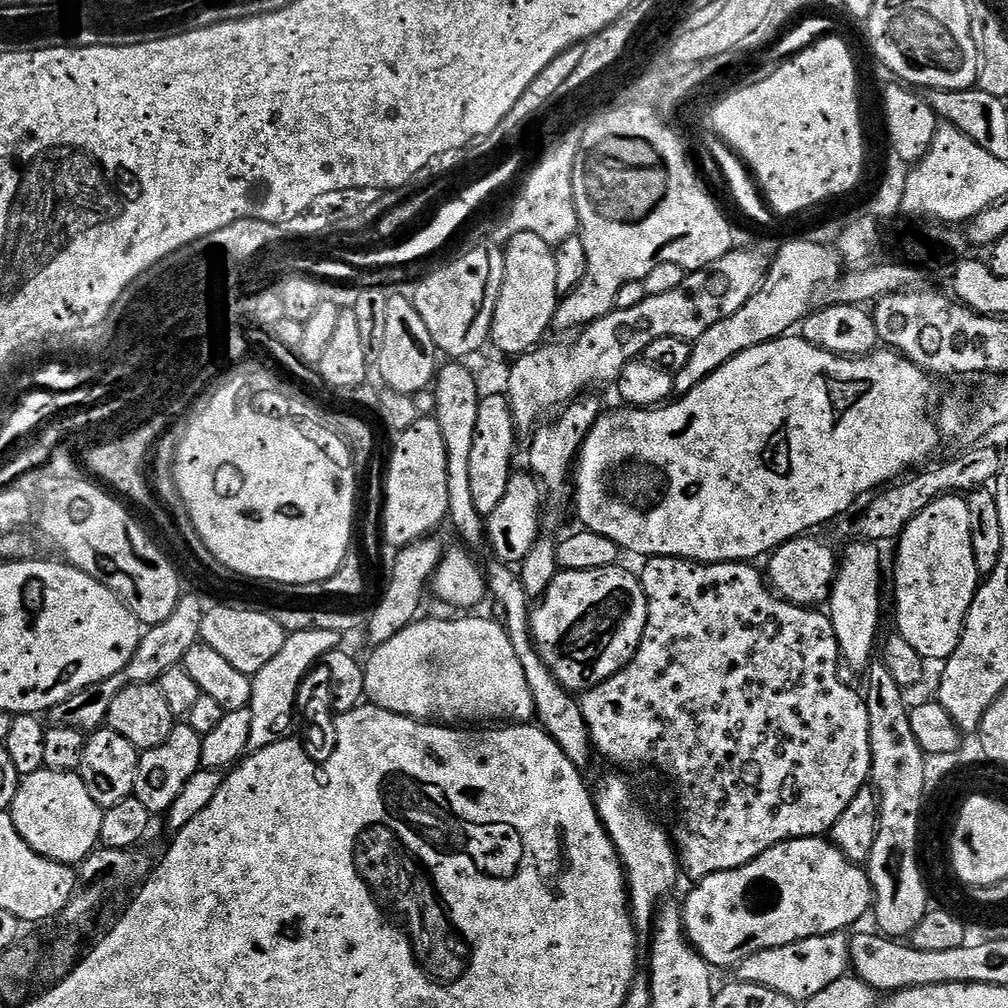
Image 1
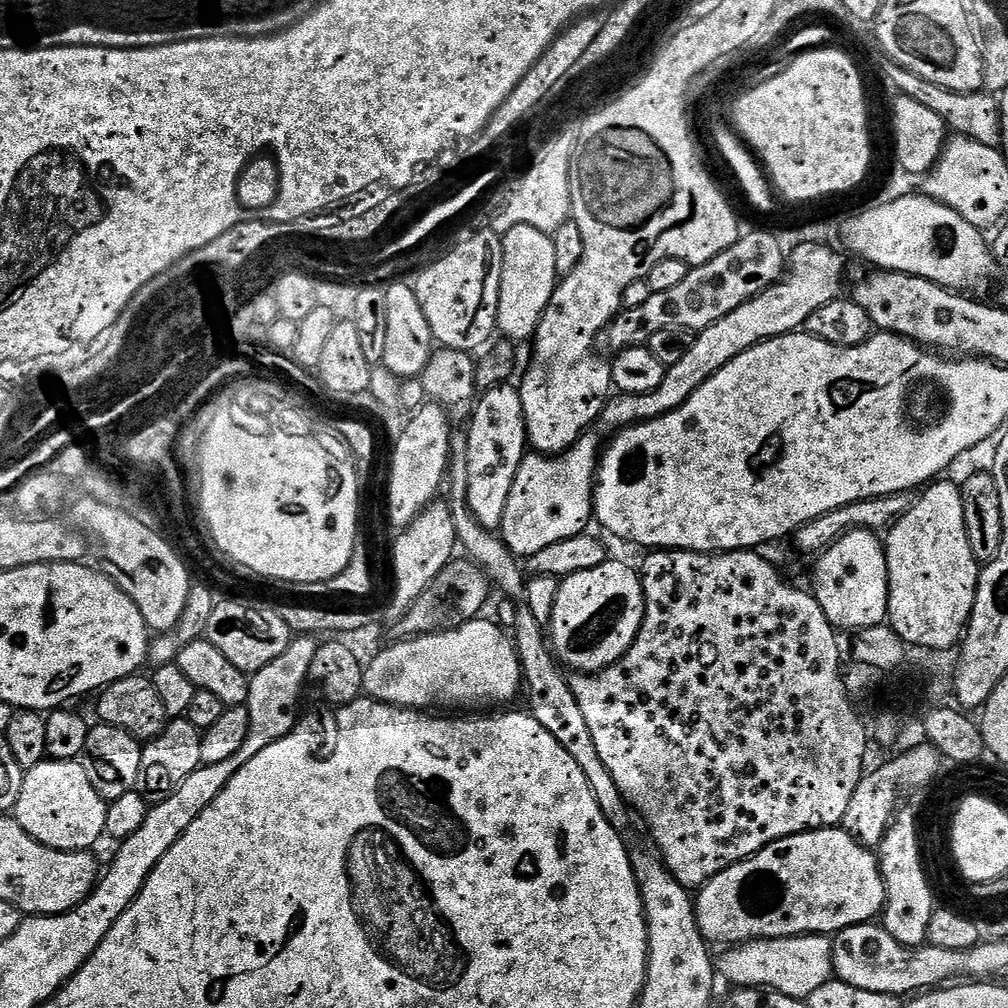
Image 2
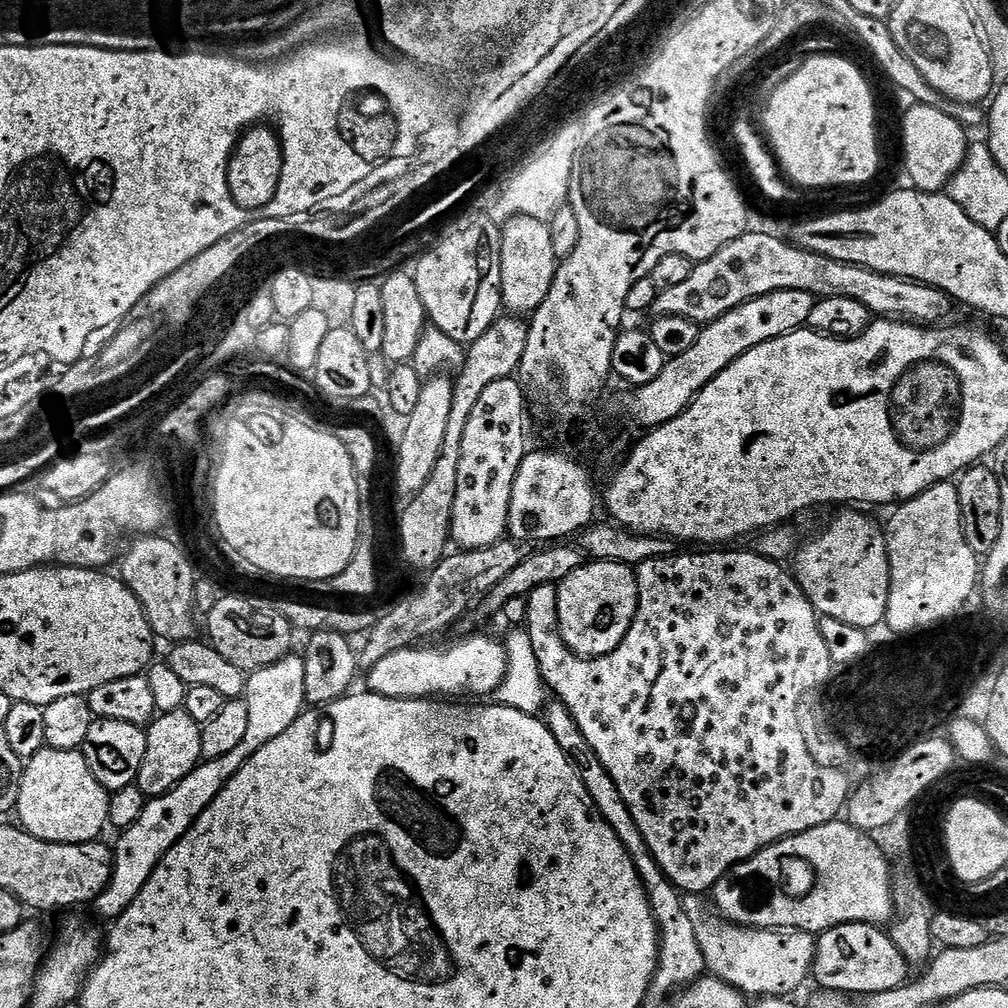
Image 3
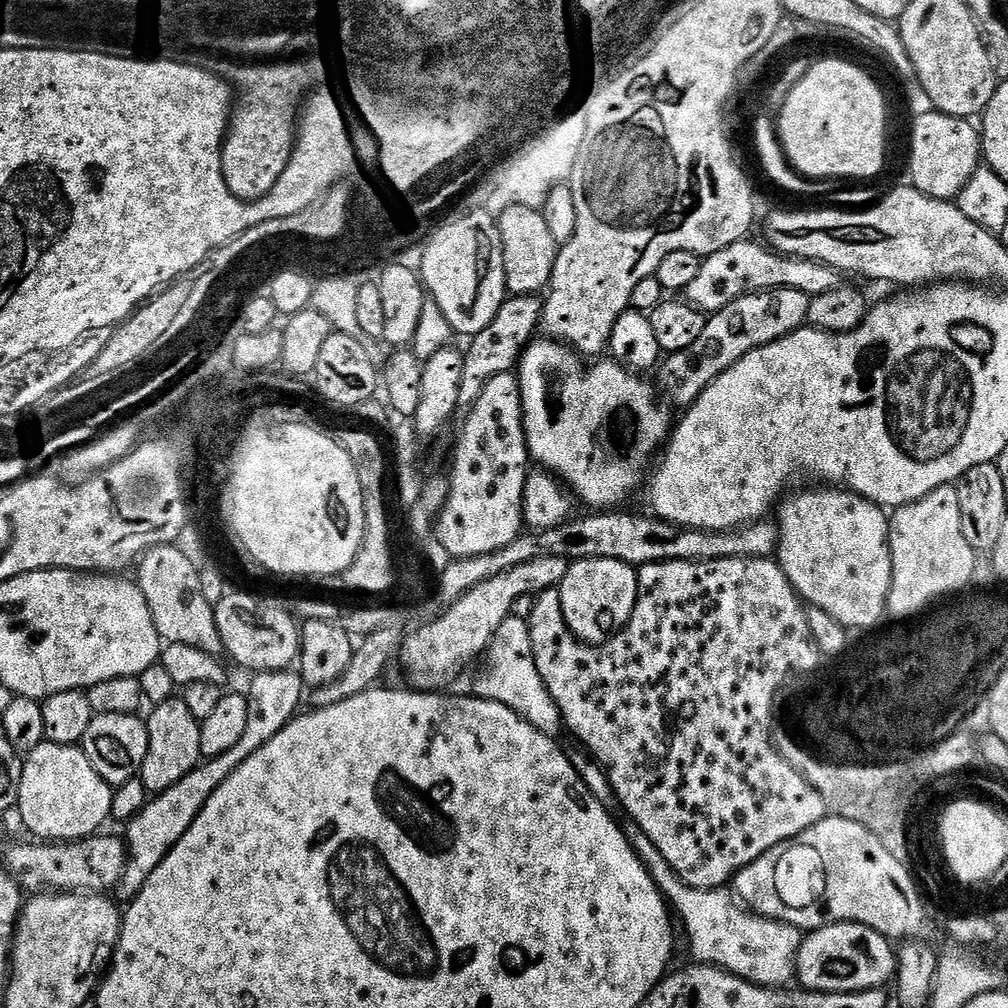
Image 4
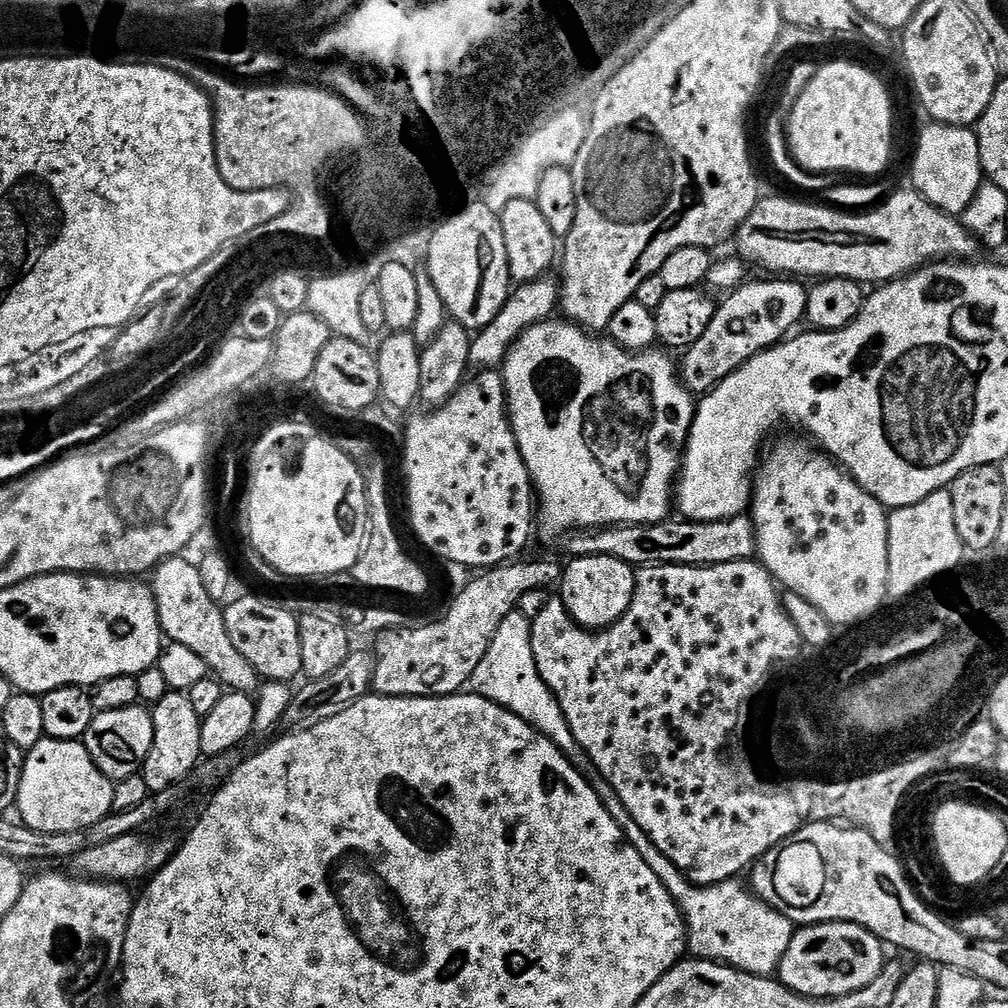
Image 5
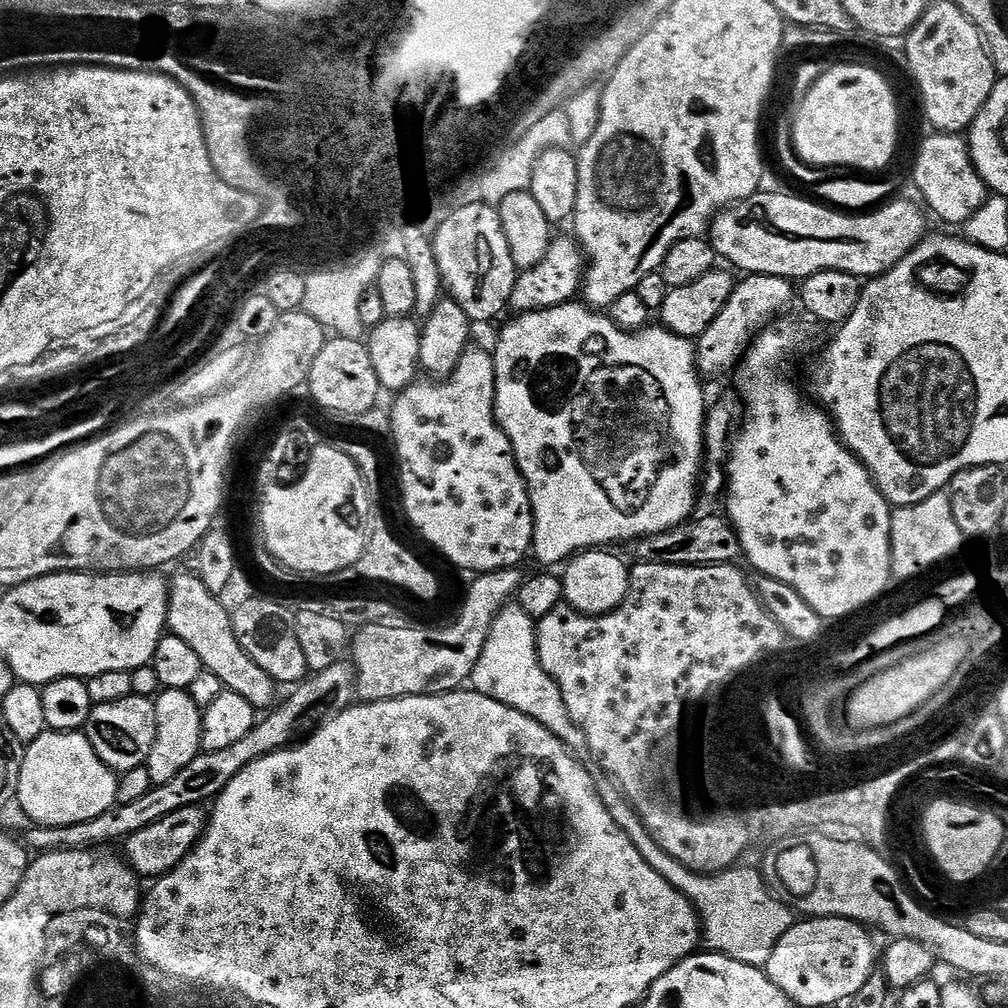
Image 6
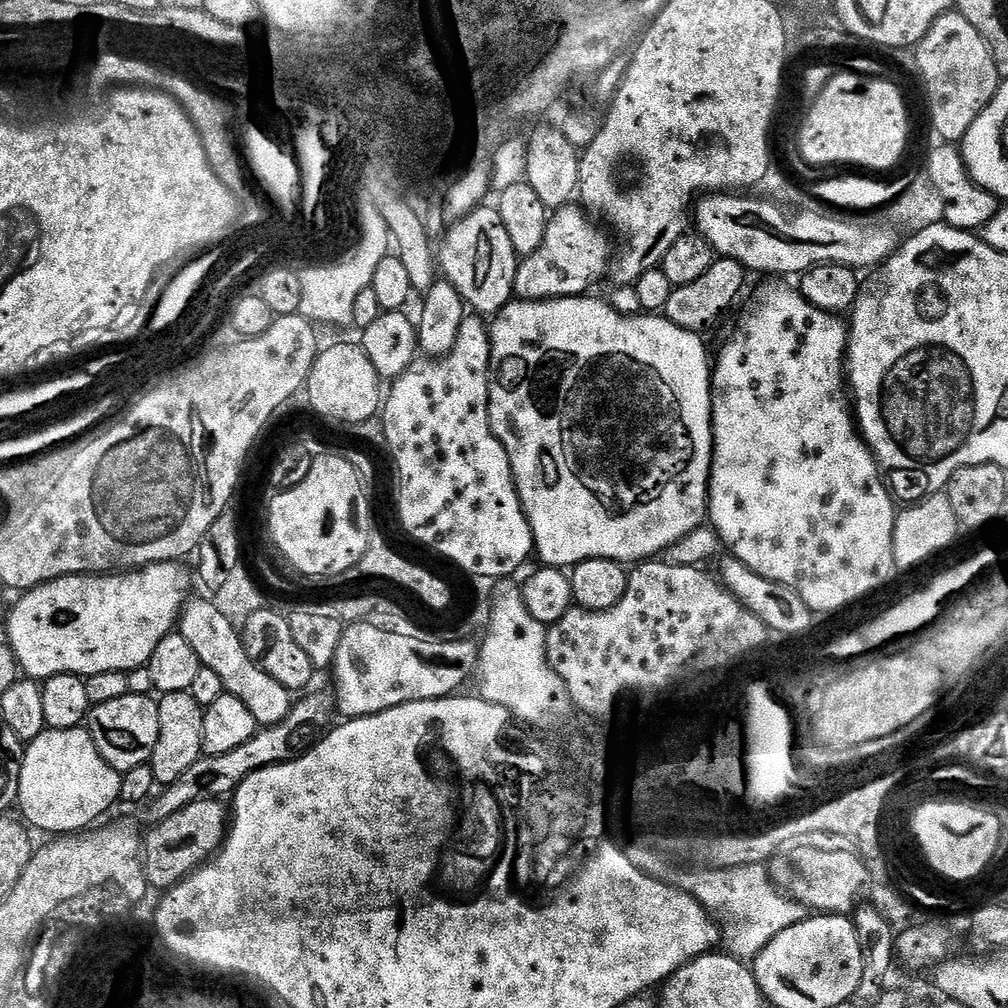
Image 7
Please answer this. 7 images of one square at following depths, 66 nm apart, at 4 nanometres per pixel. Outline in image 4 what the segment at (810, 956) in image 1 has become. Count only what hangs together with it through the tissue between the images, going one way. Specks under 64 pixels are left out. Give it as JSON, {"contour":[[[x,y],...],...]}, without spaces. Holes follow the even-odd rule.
{"contour":[[[625,819],[622,827],[627,834],[632,849],[640,855],[641,862],[648,868],[664,899],[684,923],[684,932],[688,935],[688,948],[692,951],[692,960],[698,964],[710,964],[723,972],[734,974],[763,988],[782,988],[793,983],[796,975],[796,955],[802,939],[801,929],[793,924],[784,924],[781,920],[768,920],[741,906],[735,895],[727,887],[695,888],[682,878],[658,854],[658,846],[646,838],[646,834],[634,823]]]}

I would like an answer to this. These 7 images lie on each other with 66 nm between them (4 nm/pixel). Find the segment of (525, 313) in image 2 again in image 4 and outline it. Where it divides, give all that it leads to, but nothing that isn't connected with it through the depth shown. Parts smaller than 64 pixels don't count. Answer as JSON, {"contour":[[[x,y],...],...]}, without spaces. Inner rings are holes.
{"contour":[[[510,206],[499,213],[500,237],[502,238],[502,266],[504,267],[504,286],[512,296],[534,296],[543,293],[552,280],[552,271],[556,261],[558,246],[550,229],[546,226],[546,218],[539,208],[530,206]]]}

